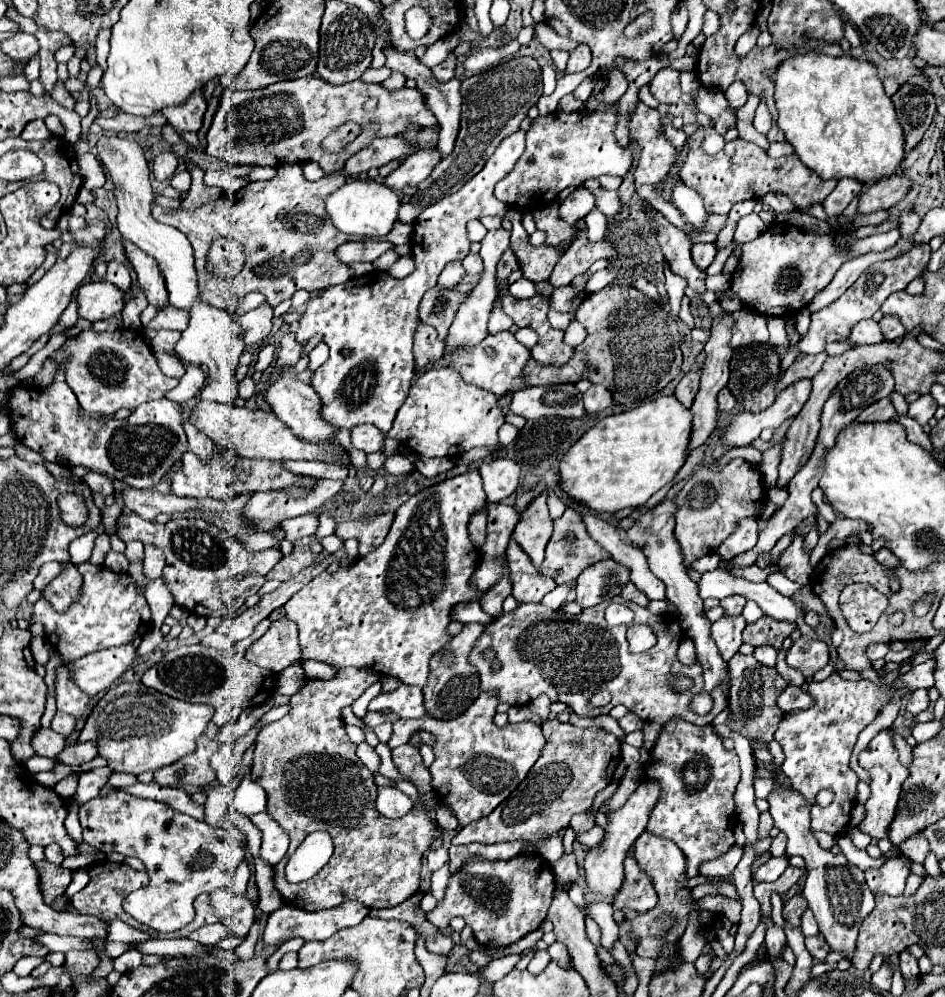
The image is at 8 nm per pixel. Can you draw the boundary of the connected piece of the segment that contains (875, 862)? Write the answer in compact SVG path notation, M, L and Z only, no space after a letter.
M847 835L841 836L837 844L849 863L860 868L862 871L868 868L880 868L880 866L886 861L884 855L878 859L871 858L866 850L857 848Z

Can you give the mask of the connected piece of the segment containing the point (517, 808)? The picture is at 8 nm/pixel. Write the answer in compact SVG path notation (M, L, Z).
M556 718L546 720L546 734L544 736L548 744L524 782L492 814L462 826L460 832L452 838L454 846L512 840L536 844L548 838L548 834L556 834L558 830L568 828L574 814L586 812L592 806L596 792L608 786L616 766L622 762L618 738L604 728L578 728L570 723L561 723Z

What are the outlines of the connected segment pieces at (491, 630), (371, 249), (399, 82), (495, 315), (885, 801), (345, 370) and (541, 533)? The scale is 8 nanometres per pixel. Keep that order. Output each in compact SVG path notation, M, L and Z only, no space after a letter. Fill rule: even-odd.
M602 602L598 606L582 610L578 616L570 616L564 610L552 610L544 604L518 604L512 612L502 612L476 640L474 648L470 650L468 662L476 668L480 678L480 688L488 694L494 694L498 702L508 706L526 706L530 700L546 694L552 702L564 702L570 706L578 716L598 716L608 714L614 706L624 704L630 712L640 716L644 722L658 722L666 724L674 716L692 724L710 724L716 714L726 708L726 696L714 688L710 696L714 698L714 706L708 714L700 716L690 710L690 702L704 690L702 666L684 666L676 658L678 642L682 638L680 620L672 614L654 616L648 608L642 608L634 602L624 602L632 612L632 624L648 624L656 634L658 642L654 648L632 654L628 650L626 630L630 626L614 626L610 628L604 620L604 610L610 602ZM492 648L500 660L500 670L490 672L488 662L480 656L482 650ZM666 672L676 672L676 676L690 676L694 680L694 688L686 694L674 694L666 688ZM600 690L608 690L612 700L604 708L590 708L590 698Z
M366 240L366 242L346 242L336 250L336 256L344 264L354 264L354 262L374 262L380 254L384 254L392 244L388 242L376 242L376 240Z
M392 72L390 78L382 82L382 86L388 88L388 90L398 90L398 88L404 86L404 82L406 82L406 76L404 76L404 74L400 74L400 72Z
M496 300L496 306L492 310L492 316L490 316L490 322L488 322L488 332L490 334L498 334L502 330L508 330L512 326L512 318L508 318L502 310L500 310L500 300Z
M886 728L882 732L878 732L872 742L868 744L866 750L860 752L858 756L858 762L860 766L864 766L870 774L872 774L872 782L870 782L870 788L872 788L872 794L866 802L866 818L860 822L860 830L876 840L882 840L882 838L888 838L888 826L892 824L892 818L896 816L896 806L898 806L898 800L900 800L900 790L902 790L902 784L904 780L908 778L908 770L898 762L898 750L894 748L894 742L892 742L892 728Z
M524 132L510 134L500 142L498 150L488 158L484 168L468 180L456 194L442 198L428 206L414 222L414 236L410 242L416 270L398 280L388 272L374 270L366 276L352 278L344 284L330 286L318 296L310 298L296 342L304 346L312 334L322 332L322 342L330 346L330 358L314 372L310 386L320 394L320 416L336 430L352 430L352 426L374 424L384 434L408 396L408 388L416 376L412 356L414 332L418 326L418 306L426 290L436 286L440 272L448 262L462 260L470 252L466 236L466 222L482 216L504 216L508 206L498 202L492 192L494 186L512 170L524 152ZM342 350L350 350L348 356Z
M546 494L536 496L526 510L520 514L520 522L512 532L512 540L516 540L522 550L530 556L532 564L538 568L544 560L544 548L552 534L552 520L548 516Z

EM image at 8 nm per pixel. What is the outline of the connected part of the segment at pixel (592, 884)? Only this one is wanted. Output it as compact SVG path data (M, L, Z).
M644 780L620 810L608 814L610 824L606 828L606 834L608 834L606 840L602 844L598 844L596 848L590 848L588 854L586 854L586 860L584 860L586 882L588 882L588 888L592 892L604 894L608 898L616 896L616 892L620 890L622 880L624 880L622 862L624 862L628 850L632 848L634 840L646 830L648 818L650 818L650 810L656 806L658 798L660 798L660 786L658 786L658 782L656 780Z

